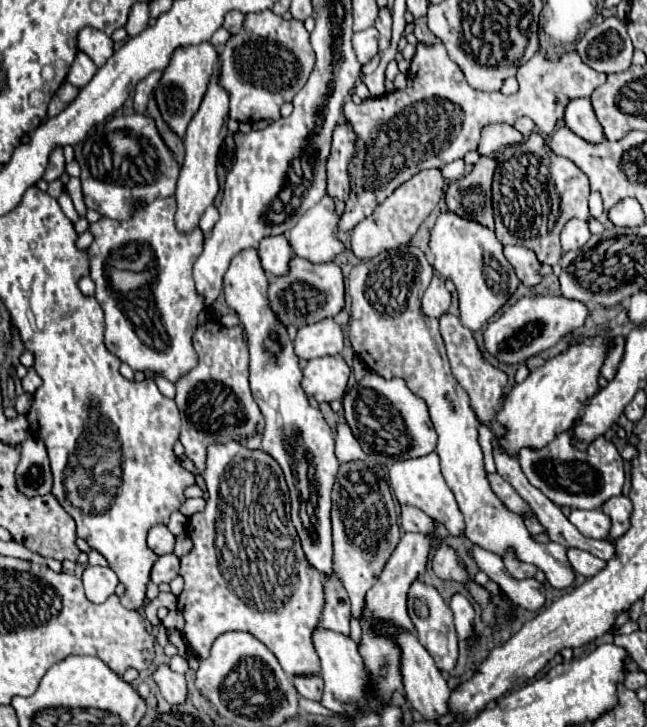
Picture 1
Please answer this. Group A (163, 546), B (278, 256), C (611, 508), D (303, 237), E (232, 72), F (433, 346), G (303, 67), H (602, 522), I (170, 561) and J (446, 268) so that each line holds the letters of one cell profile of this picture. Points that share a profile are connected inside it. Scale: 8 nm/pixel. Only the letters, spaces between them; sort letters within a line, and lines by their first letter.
A
B
C
D
E G
F
H
I
J

